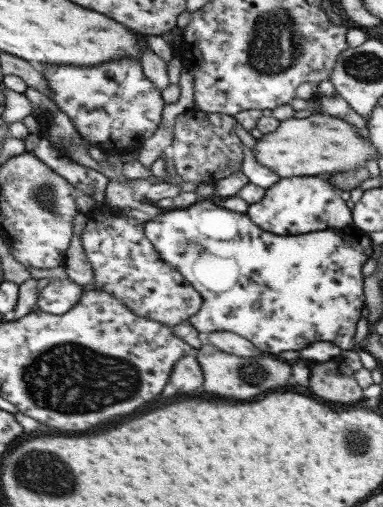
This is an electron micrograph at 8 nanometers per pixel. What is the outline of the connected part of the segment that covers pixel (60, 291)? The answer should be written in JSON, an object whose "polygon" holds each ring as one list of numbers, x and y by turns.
{"polygon":[[65,280,49,281,36,297,39,310,51,315,61,315,71,309,72,305,83,295,81,286]]}

